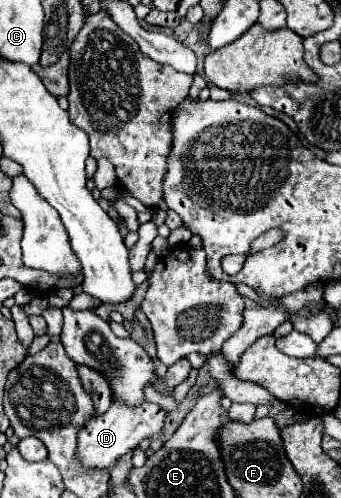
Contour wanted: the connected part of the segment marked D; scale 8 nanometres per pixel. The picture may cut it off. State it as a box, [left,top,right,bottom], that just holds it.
[77,399,165,469]

